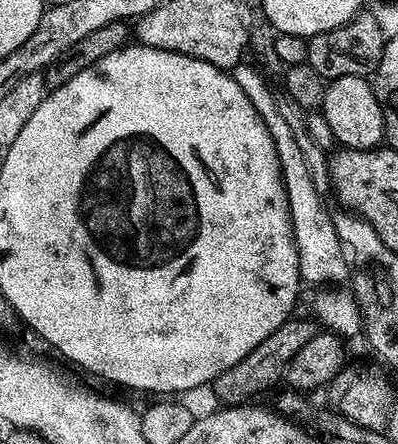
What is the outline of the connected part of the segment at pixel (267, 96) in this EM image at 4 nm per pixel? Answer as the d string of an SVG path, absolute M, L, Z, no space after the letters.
M253 64L234 66L231 71L233 78L243 88L243 96L255 104L255 112L267 124L267 132L271 132L271 140L275 140L275 152L279 156L283 184L287 192L287 204L289 215L293 225L293 239L297 245L297 256L301 277L306 283L321 282L317 284L341 284L347 278L347 254L335 234L332 224L332 216L328 209L325 210L323 195L315 190L310 173L306 169L306 161L303 160L301 149L295 144L294 135L289 125L282 119L282 114L275 106L273 97L274 87L265 81L264 76Z

